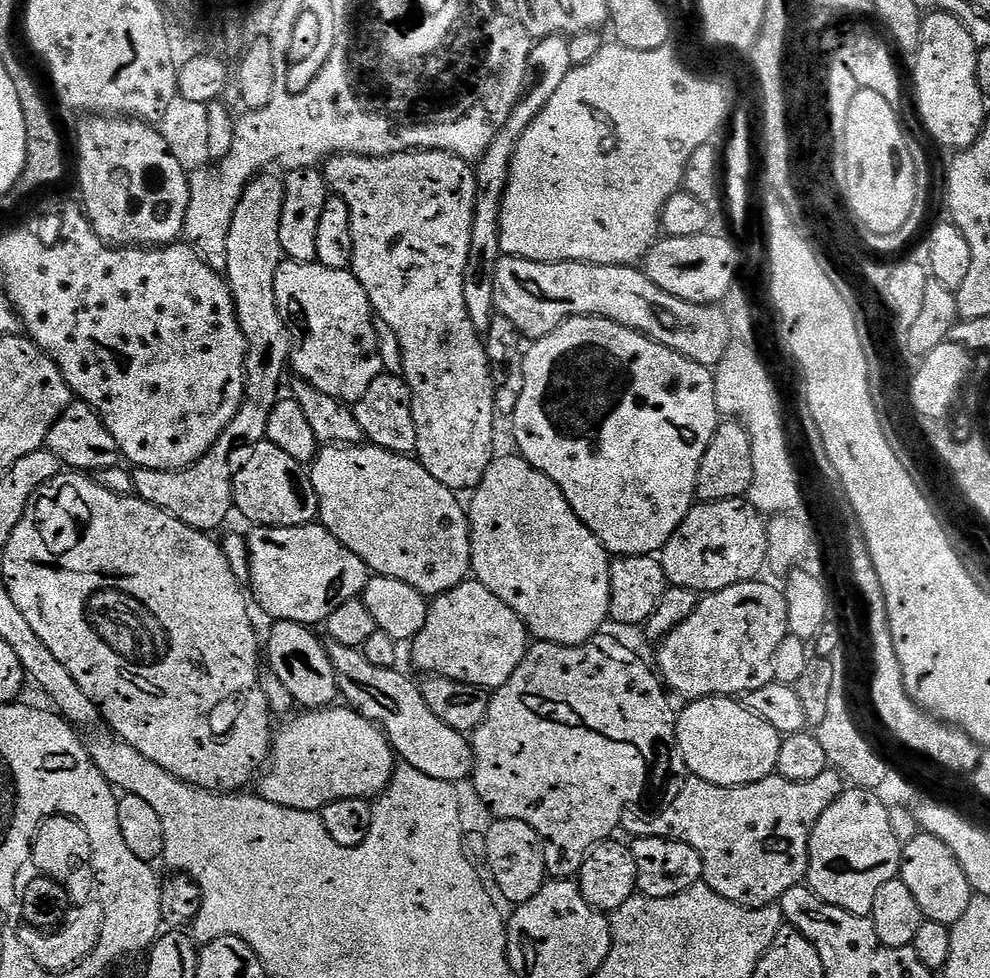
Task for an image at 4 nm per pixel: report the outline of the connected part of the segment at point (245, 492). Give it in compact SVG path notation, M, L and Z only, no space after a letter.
M265 438L251 449L246 464L235 471L233 507L259 527L282 527L313 523L320 513L317 492L305 465L294 460Z

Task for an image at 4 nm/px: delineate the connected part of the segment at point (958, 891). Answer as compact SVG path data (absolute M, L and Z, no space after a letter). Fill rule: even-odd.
M919 834L912 841L903 845L900 853L899 880L906 882L910 894L918 901L925 920L933 920L949 926L957 924L966 914L966 906L970 906L974 895L970 882L958 866L958 858L937 836Z

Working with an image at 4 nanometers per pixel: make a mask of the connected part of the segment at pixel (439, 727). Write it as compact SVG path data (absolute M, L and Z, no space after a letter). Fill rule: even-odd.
M329 643L327 649L339 695L343 699L345 696L348 699L345 701L361 716L379 725L403 763L414 766L414 770L422 770L422 774L430 774L430 778L455 785L471 777L476 764L471 739L465 733L451 729L430 710L416 680L403 676L396 668L373 666L366 662L361 649L333 643Z

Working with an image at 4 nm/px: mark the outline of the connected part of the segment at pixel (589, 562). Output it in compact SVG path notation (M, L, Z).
M500 454L493 459L491 466L488 467L486 474L482 478L482 482L471 493L471 496L472 505L469 503L466 508L468 529L472 539L471 575L479 580L482 586L486 586L486 590L490 590L490 594L498 594L498 598L502 598L502 602L506 602L506 606L510 606L510 610L514 610L514 614L518 614L518 618L522 618L522 622L527 626L529 633L537 641L545 640L551 644L574 646L576 648L579 644L584 644L589 638L597 635L603 629L600 627L604 623L607 625L610 620L608 611L610 610L610 570L612 569L612 560L610 559L610 553L604 549L604 543L580 521L578 514L574 514L570 502L566 502L566 498L559 486L549 476L538 471L523 456L519 454L503 456L503 454Z

